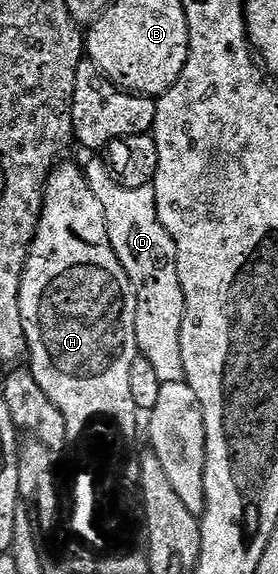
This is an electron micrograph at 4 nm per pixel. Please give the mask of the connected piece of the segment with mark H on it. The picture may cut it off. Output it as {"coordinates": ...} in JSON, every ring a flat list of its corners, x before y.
{"coordinates":[[57,164,48,176,42,215,22,275,22,291,20,292,22,327,26,327,27,356,30,361,32,357,30,368,34,379,38,379,38,387,42,387,42,391,46,391,46,395,50,395,50,403,54,403,54,407,58,407,62,411,66,425,76,425,76,429,81,429,80,421,84,421,84,417,88,417,88,413,116,413,116,417,120,417,120,421,132,421,132,407,135,403,134,395,130,395,130,363,134,363,134,359,138,356,136,347,136,289,126,275,126,271,110,243,110,235,106,227,106,211,102,211,102,203,98,203,98,195,94,195,94,191,90,191,90,183,86,179,83,168,79,164,77,166,64,164]]}

